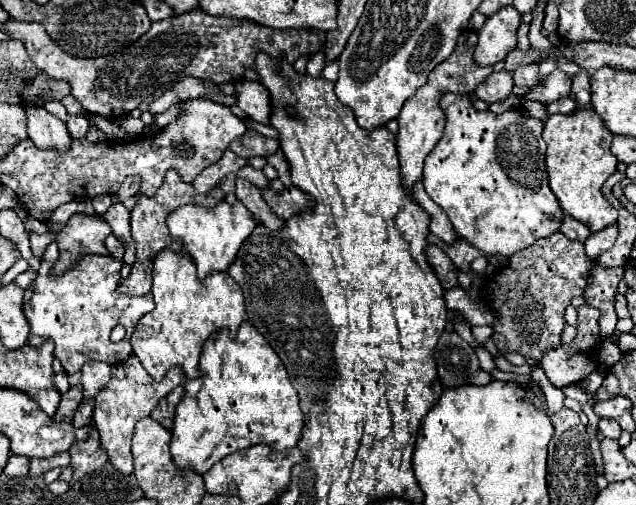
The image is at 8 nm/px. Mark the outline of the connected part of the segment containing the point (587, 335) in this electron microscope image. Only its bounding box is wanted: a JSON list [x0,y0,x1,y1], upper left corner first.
[541,306,601,386]

